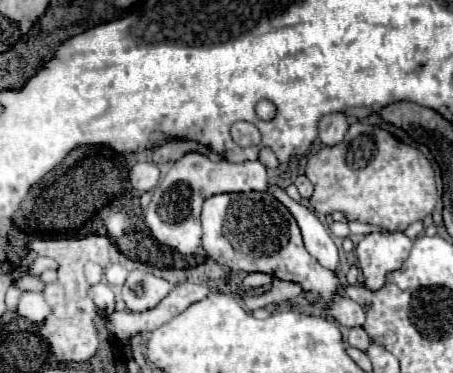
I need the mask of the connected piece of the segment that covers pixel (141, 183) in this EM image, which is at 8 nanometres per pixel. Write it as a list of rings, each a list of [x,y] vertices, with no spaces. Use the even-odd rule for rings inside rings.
[[[139,162],[129,170],[129,184],[137,192],[151,190],[159,180],[159,168],[153,162]]]

